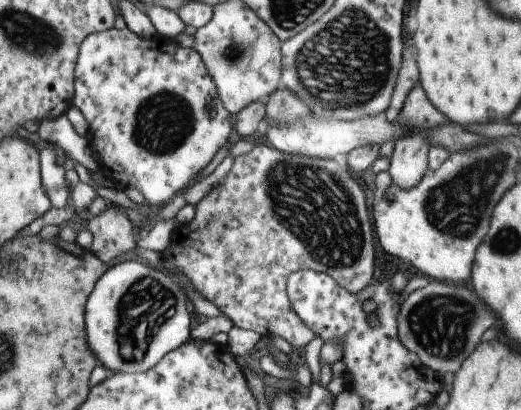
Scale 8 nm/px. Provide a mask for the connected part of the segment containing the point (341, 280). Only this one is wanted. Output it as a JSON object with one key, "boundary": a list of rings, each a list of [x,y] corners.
{"boundary":[[[255,145],[243,155],[233,158],[233,165],[229,172],[223,177],[217,187],[212,187],[205,197],[197,204],[197,211],[194,213],[190,223],[179,224],[170,234],[168,245],[161,251],[163,258],[171,263],[179,275],[193,287],[199,295],[207,302],[211,302],[224,315],[227,315],[232,326],[241,330],[254,330],[259,336],[276,335],[282,337],[292,348],[304,347],[316,336],[311,329],[293,312],[286,295],[286,282],[291,273],[298,270],[311,269],[315,272],[326,274],[345,292],[358,293],[361,289],[368,287],[373,281],[373,231],[369,225],[365,199],[361,189],[350,177],[349,169],[340,159],[319,160],[316,158],[305,158],[302,156],[288,155],[276,151],[267,145]]]}

